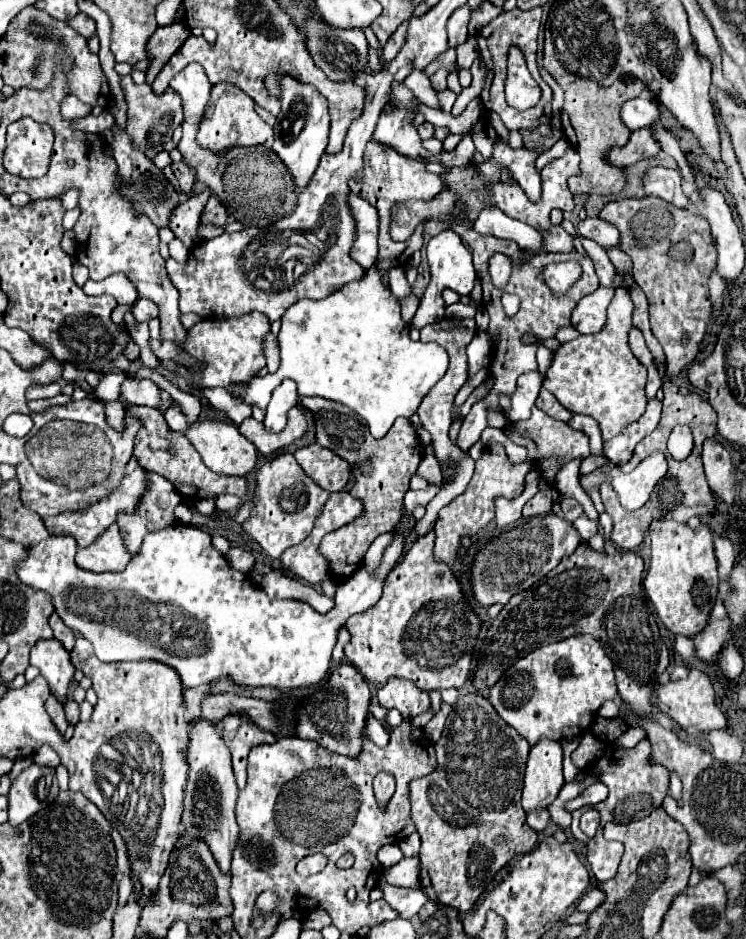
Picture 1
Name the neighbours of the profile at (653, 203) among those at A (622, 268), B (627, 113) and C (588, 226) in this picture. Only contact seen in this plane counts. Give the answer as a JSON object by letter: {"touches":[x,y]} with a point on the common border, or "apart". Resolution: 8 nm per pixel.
{"A":{"touches":[632,262]},"B":"apart","C":{"touches":[614,226]}}

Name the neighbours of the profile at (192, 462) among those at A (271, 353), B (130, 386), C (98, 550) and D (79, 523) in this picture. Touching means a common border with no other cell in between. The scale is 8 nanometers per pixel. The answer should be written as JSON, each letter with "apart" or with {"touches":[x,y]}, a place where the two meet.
{"A":"apart","B":{"touches":[141,405]},"C":"apart","D":{"touches":[141,465]}}

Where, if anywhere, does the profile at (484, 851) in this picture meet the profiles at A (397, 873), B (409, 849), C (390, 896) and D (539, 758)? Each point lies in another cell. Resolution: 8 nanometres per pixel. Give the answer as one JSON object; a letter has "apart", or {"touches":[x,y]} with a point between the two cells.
{"A":{"touches":[419,865]},"B":{"touches":[420,841]},"C":{"touches":[424,893]},"D":{"touches":[523,781]}}

